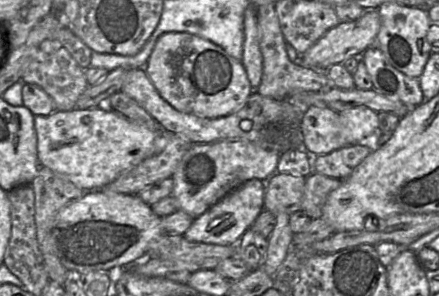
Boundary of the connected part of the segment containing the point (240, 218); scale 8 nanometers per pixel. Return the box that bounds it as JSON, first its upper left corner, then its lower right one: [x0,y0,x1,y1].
[182,179,266,246]

